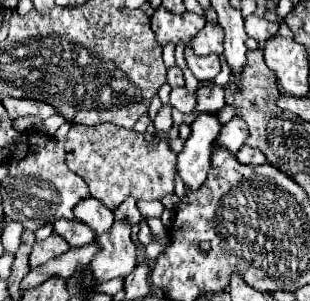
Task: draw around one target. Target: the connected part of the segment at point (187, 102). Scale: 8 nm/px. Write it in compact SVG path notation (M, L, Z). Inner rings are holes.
M172 88L170 92L170 106L180 112L192 112L196 108L196 94L182 88Z

